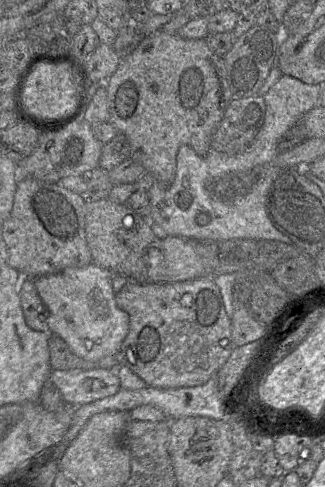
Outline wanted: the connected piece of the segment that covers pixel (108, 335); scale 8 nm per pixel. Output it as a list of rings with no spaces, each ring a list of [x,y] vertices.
[[[91,263],[34,279],[38,294],[47,308],[49,333],[60,336],[74,354],[85,360],[99,361],[106,356],[117,356],[129,332],[129,315],[116,304],[113,275]]]

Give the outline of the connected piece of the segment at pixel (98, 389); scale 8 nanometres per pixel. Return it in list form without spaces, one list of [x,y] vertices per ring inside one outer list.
[[[105,368],[52,370],[50,380],[71,407],[112,396],[121,389],[115,370]]]

